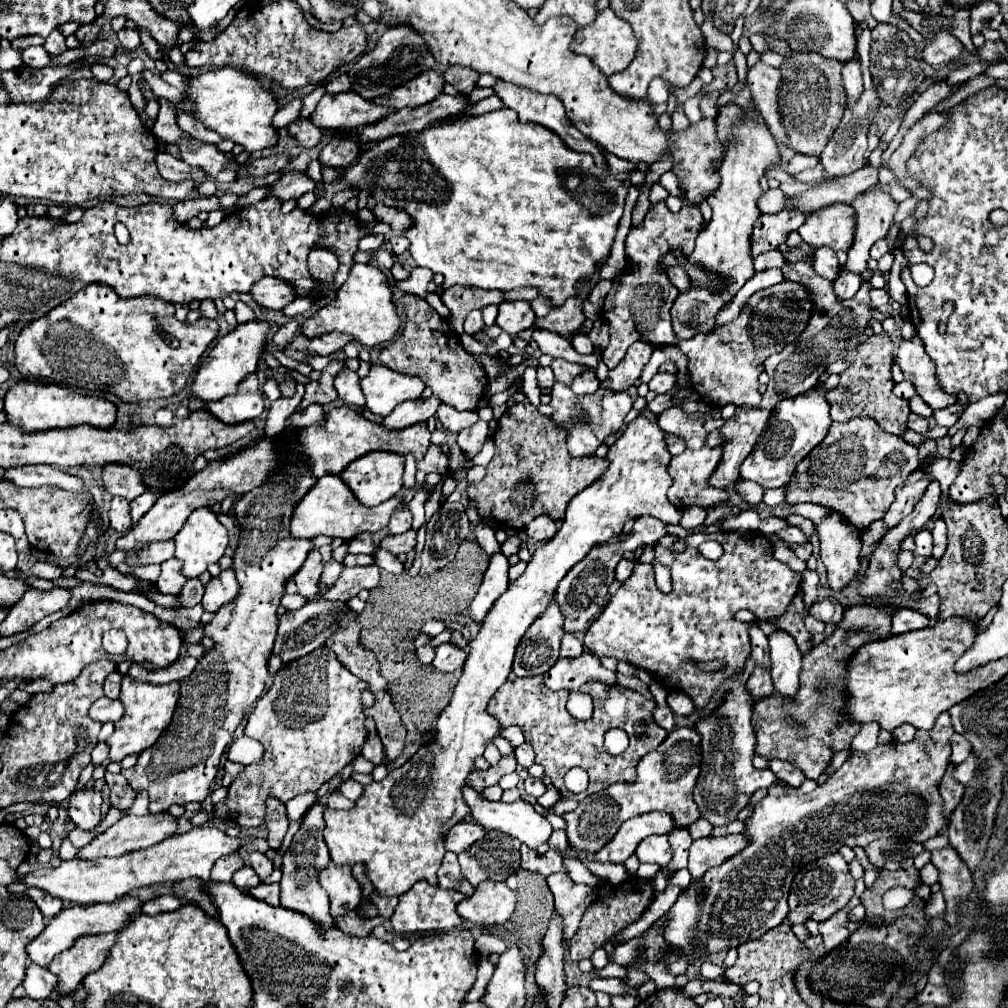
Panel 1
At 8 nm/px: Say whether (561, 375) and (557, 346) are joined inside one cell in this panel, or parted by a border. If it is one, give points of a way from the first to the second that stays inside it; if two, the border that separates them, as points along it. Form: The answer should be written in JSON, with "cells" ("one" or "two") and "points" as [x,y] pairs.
{"cells":"two","points":[[553,358],[560,358],[561,360],[566,360],[573,364],[586,364]]}

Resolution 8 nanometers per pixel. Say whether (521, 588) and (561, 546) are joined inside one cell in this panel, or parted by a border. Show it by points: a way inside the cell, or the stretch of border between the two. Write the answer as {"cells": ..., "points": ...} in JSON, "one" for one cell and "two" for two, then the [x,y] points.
{"cells":"one","points":[[545,573]]}

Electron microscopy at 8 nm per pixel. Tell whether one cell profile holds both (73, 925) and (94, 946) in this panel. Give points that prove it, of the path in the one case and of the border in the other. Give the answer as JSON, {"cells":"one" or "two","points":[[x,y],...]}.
{"cells":"two","points":[[53,961],[56,955],[71,949],[72,945],[75,945],[76,939],[80,937],[100,936],[101,934],[117,932]]}

